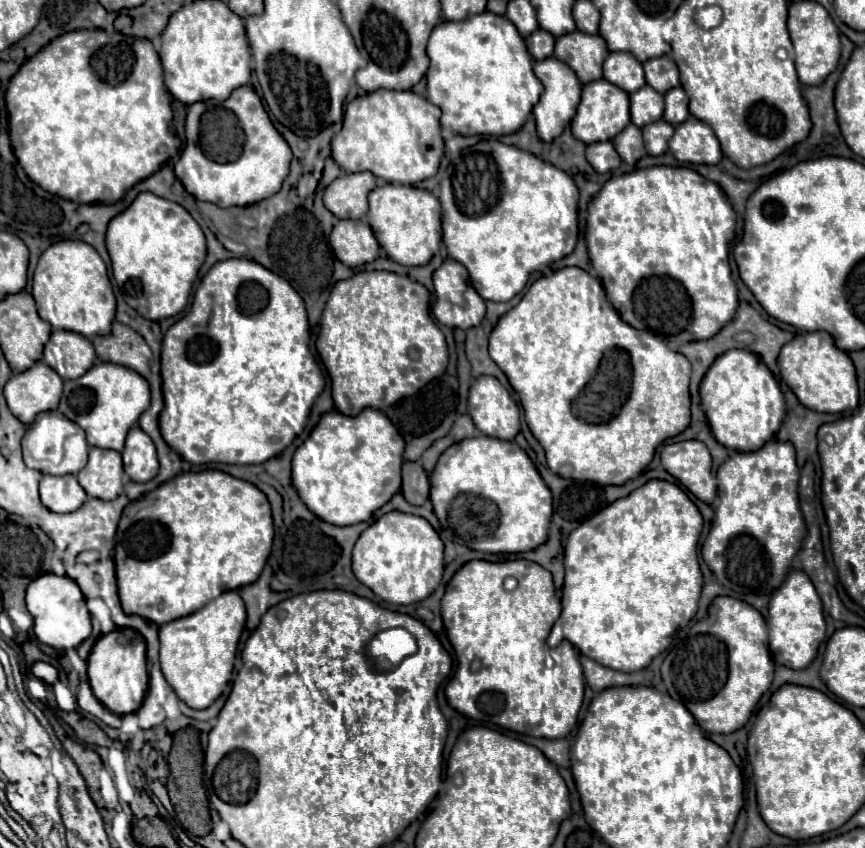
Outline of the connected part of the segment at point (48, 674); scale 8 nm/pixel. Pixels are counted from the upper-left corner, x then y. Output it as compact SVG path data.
M34 661L32 663L32 673L48 685L54 685L58 681L58 671L50 663L44 663L44 661Z

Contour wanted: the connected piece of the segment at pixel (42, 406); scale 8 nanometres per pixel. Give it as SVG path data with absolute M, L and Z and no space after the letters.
M44 361L34 363L28 371L16 373L4 387L6 403L24 425L30 425L42 411L58 409L62 379Z

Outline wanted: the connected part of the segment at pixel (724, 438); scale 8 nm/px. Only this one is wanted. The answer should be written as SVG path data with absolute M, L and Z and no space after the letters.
M730 349L712 363L700 383L700 397L712 435L734 451L758 451L766 441L774 439L786 415L778 381L764 361L746 349Z

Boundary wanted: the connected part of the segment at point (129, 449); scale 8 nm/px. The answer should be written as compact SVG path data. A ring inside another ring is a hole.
M134 425L128 431L126 447L122 451L124 459L124 471L126 475L136 483L146 483L156 477L158 473L158 457L156 447L144 431L140 431L138 425Z

